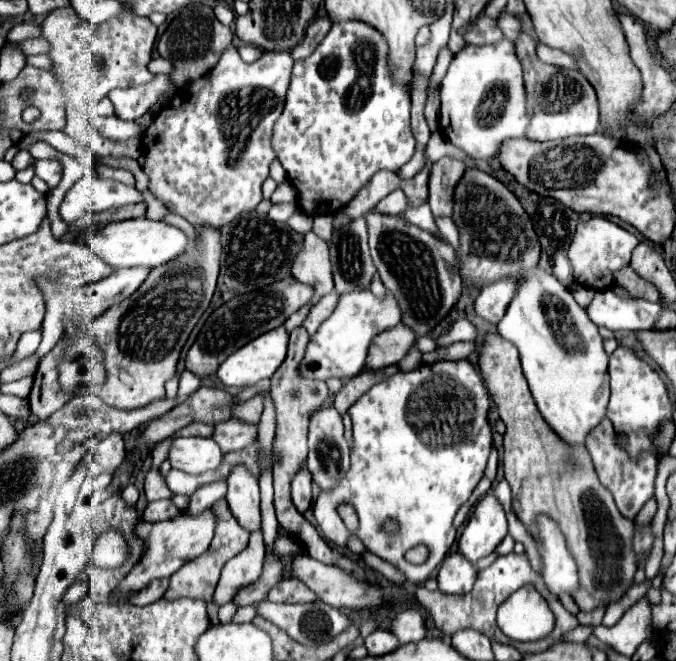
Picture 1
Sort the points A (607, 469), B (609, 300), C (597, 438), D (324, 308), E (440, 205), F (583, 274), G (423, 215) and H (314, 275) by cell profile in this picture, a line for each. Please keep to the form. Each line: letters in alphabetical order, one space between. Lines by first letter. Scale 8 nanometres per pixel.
A C
B
D
E
F
G
H

